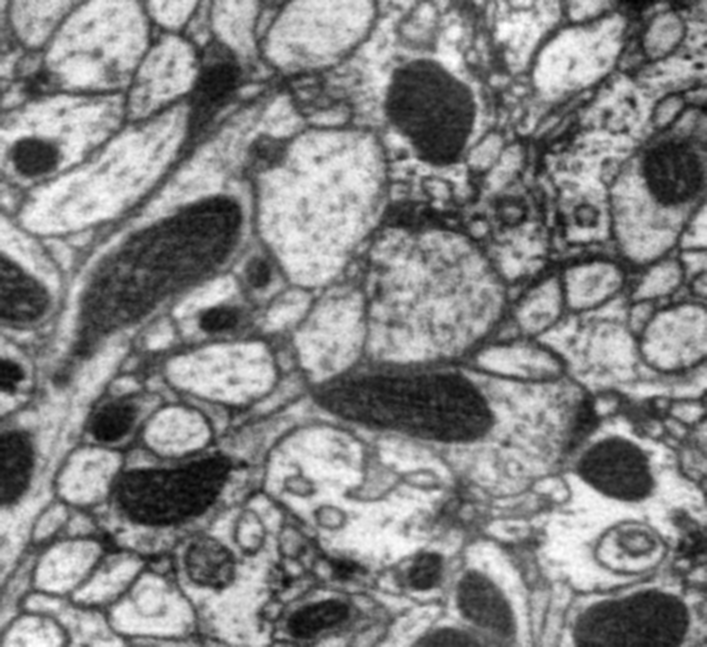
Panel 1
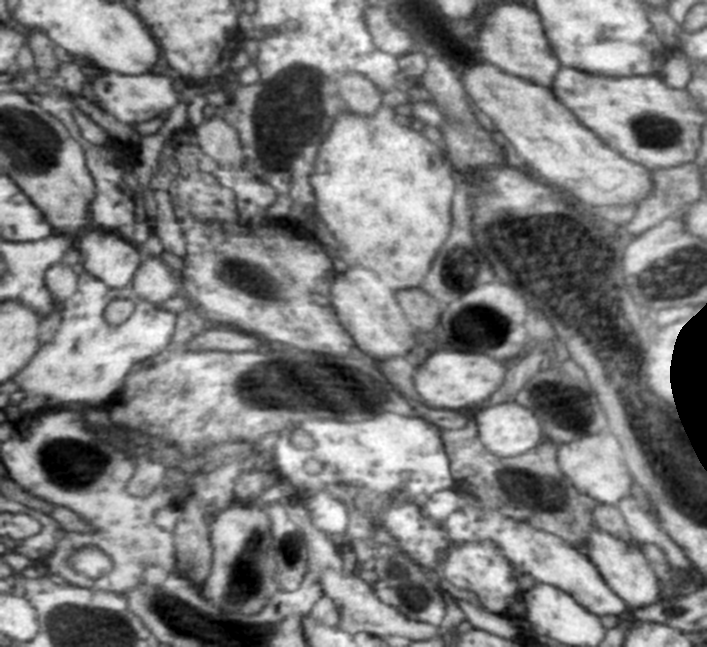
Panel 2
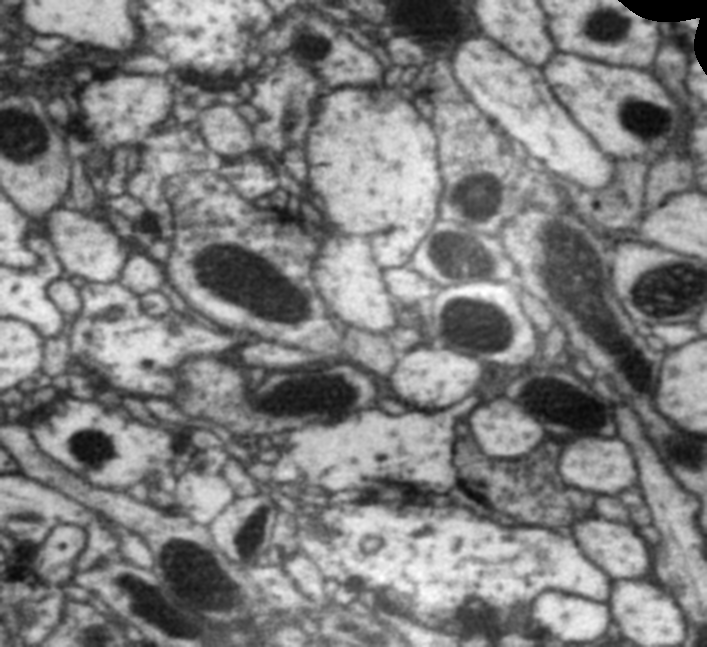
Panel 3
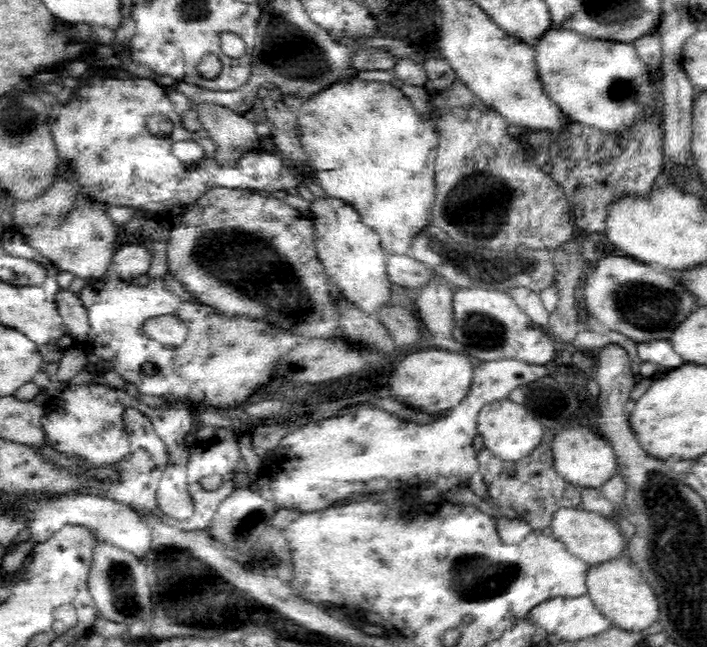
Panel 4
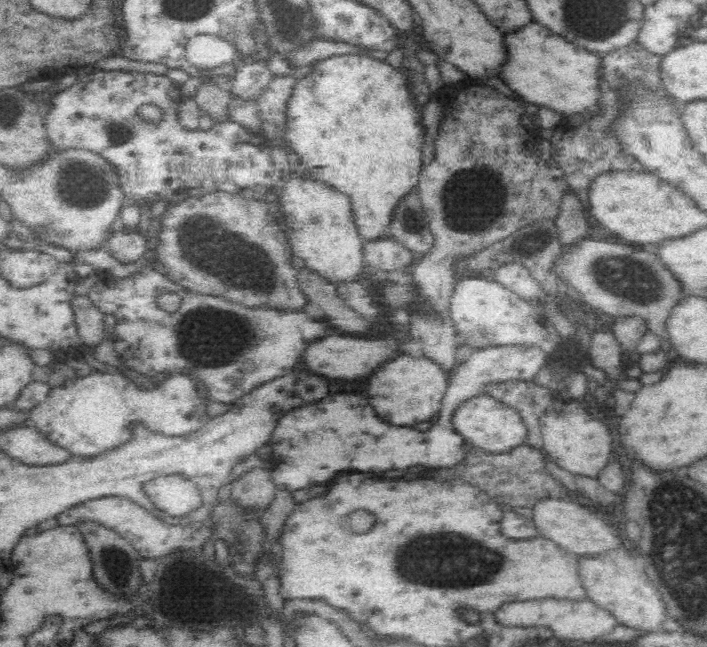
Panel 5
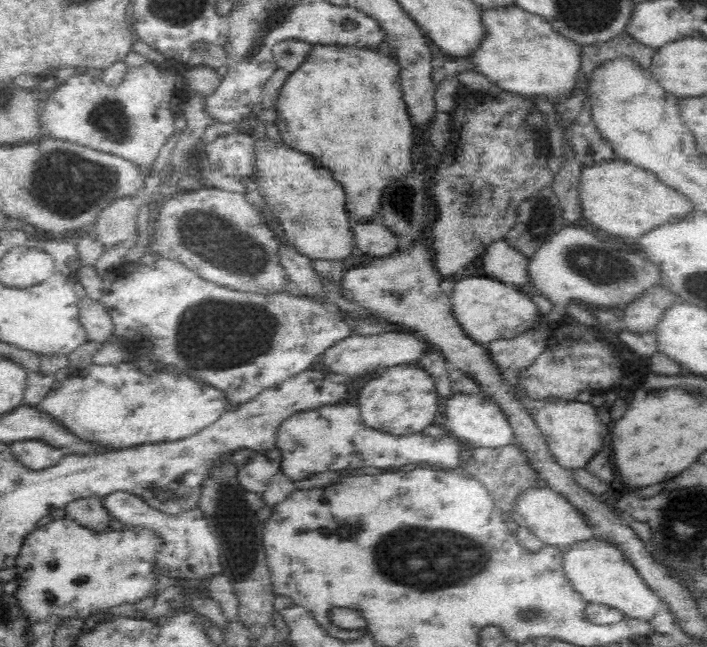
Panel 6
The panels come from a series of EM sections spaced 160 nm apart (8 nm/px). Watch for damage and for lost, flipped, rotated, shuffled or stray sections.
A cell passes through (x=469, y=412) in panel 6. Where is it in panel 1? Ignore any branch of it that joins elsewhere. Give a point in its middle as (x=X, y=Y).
(x=176, y=431)

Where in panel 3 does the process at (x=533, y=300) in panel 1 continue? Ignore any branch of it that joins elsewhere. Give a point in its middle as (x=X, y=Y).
(x=140, y=273)

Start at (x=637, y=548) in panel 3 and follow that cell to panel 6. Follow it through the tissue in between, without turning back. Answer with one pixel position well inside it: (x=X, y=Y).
(x=546, y=514)

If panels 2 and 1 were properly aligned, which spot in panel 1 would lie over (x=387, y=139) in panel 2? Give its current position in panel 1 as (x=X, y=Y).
(x=320, y=131)

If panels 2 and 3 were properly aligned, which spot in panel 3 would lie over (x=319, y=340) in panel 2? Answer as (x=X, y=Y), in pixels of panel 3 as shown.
(x=313, y=347)

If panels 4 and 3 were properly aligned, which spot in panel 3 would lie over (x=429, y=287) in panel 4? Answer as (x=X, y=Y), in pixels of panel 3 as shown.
(x=419, y=284)

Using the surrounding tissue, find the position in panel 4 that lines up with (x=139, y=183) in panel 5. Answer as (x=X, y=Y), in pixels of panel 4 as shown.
(x=140, y=184)

